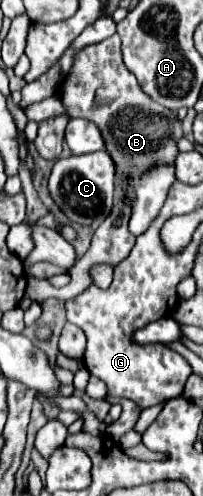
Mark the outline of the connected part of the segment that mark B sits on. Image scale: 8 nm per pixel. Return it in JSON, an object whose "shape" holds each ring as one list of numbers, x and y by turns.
{"shape":[[102,40,74,54,74,64,62,80,60,100,72,118,94,122,104,138,104,148,114,160,118,182,138,182,142,174,164,164,172,166,178,156,178,140,184,138,182,122,176,112,148,98,134,74,124,66,120,40]]}

